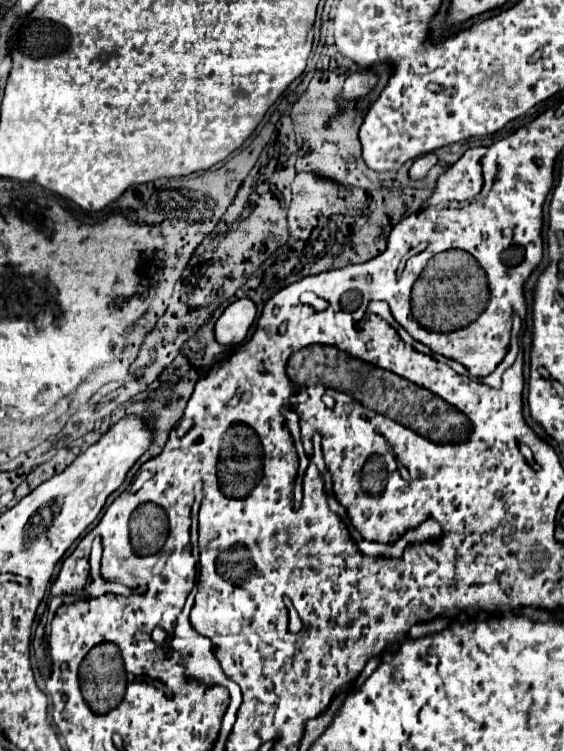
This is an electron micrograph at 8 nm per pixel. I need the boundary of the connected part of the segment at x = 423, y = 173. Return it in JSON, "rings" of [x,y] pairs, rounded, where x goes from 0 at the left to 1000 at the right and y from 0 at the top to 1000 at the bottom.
{"rings":[[[768,204],[736,212],[732,222],[725,225],[725,236],[729,236],[729,238],[750,238],[750,236],[757,236],[757,230],[764,228],[764,222],[768,222],[771,217],[775,217],[775,209],[771,209]]]}

